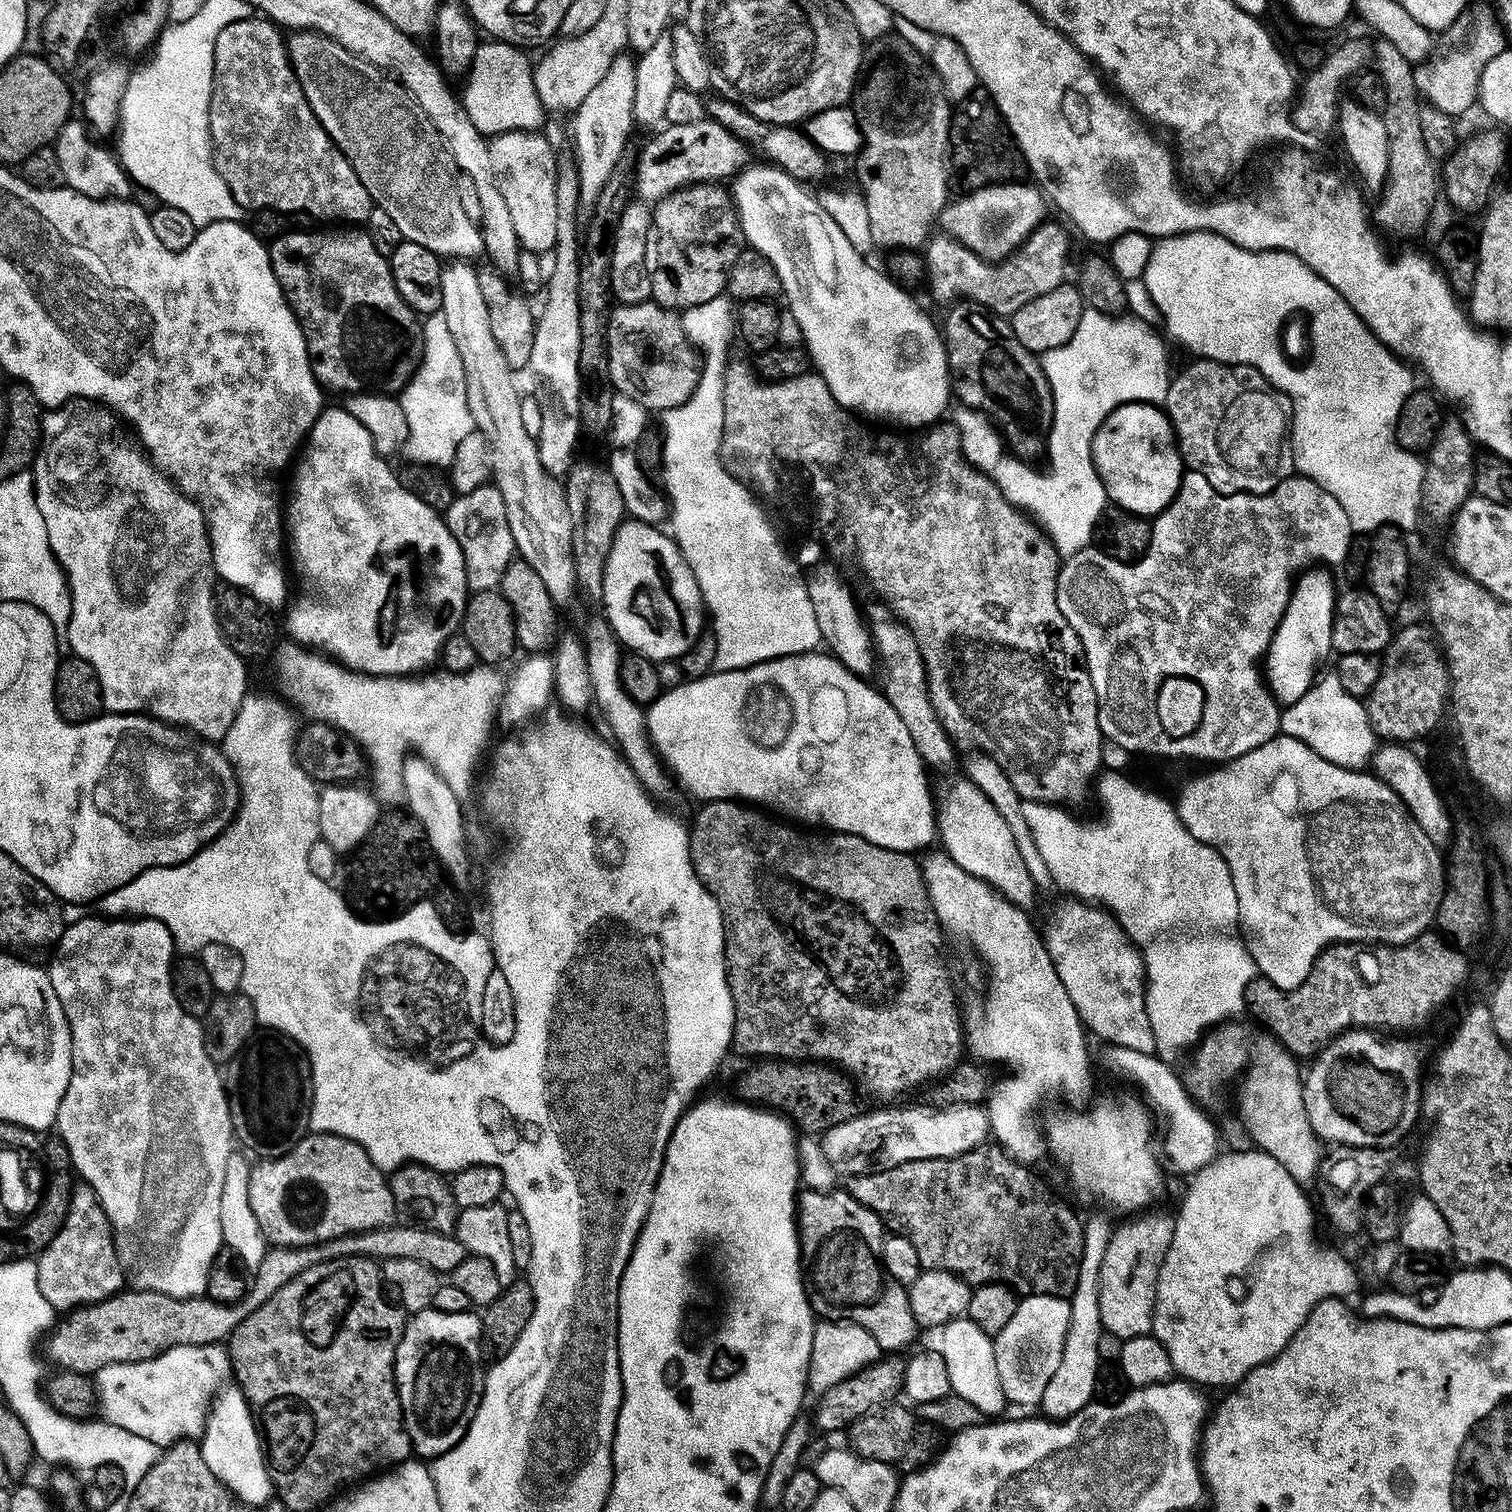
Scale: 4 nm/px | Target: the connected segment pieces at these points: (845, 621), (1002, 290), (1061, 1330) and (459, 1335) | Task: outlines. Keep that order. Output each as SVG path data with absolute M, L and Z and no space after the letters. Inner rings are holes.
M816 564L806 572L810 602L814 606L814 618L818 618L821 641L834 653L837 660L857 674L868 674L874 660L874 641L869 625L862 615L861 605L856 605L850 589L844 585L840 572L832 564Z
M938 232L927 241L924 251L926 284L934 301L940 304L953 303L958 297L967 296L975 298L977 303L988 306L993 301L998 306L1004 306L1010 299L1011 311L1016 311L1027 301L1049 292L1047 288L1040 288L1040 256L1032 256L1032 241L1027 239L1024 243L1025 250L1017 257L1021 264L1026 264L1023 269L1015 264L1004 262L997 264L981 259L966 247L962 247L947 233ZM984 276L984 280L980 280Z
M1026 1296L1017 1303L1014 1318L994 1337L998 1376L1007 1401L1039 1405L1050 1378L1054 1378L1054 1370L1062 1362L1071 1321L1072 1305L1059 1296Z
M434 1307L427 1308L424 1312L415 1313L404 1325L404 1336L396 1351L396 1391L400 1393L400 1408L404 1411L404 1429L412 1440L412 1451L420 1458L435 1458L446 1454L461 1440L472 1425L472 1419L480 1405L480 1398L484 1394L484 1382L486 1379L485 1365L480 1365L480 1348L482 1349L482 1320L475 1311L467 1312L440 1312Z

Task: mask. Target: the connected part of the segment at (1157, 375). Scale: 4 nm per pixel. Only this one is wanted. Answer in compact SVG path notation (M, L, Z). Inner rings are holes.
M1085 307L1083 311L1075 321L1072 336L1065 344L1050 349L1042 356L1042 367L1044 376L1048 379L1050 393L1050 413L1052 412L1052 429L1049 430L1048 436L1046 432L1046 452L1048 448L1049 454L1052 455L1052 468L1039 472L1028 465L1031 463L1006 450L1001 433L993 427L987 415L967 406L960 406L956 412L956 420L954 419L955 427L960 433L960 447L964 449L964 455L972 467L979 468L985 476L991 476L992 481L1000 487L1000 493L1013 507L1023 510L1043 529L1057 553L1064 558L1093 543L1092 531L1104 512L1104 504L1109 503L1104 483L1100 481L1100 475L1096 473L1092 461L1092 439L1100 429L1100 423L1122 404L1139 402L1163 405L1170 383L1168 356L1164 353L1164 344L1142 321L1131 320L1130 317L1124 316L1125 314L1105 314L1097 308Z

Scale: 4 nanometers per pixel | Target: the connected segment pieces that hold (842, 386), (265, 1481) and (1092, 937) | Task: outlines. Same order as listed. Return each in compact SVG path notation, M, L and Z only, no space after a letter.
M759 162L753 168L744 168L735 173L734 179L731 181L730 199L736 209L736 219L740 222L740 232L742 236L748 239L747 247L753 252L760 253L770 262L770 266L776 271L779 291L784 291L784 300L788 303L790 311L790 319L798 322L800 327L800 339L803 347L806 349L810 364L813 369L824 379L826 386L830 390L830 394L839 402L841 408L849 413L857 414L861 412L864 416L873 416L876 420L889 420L892 424L901 424L904 430L924 430L929 426L935 425L941 419L940 416L944 412L944 407L948 404L948 396L950 400L950 373L948 371L948 355L944 349L944 338L941 329L907 296L905 289L901 287L897 281L893 280L891 275L879 272L872 264L864 261L865 257L850 242L850 238L846 238L846 234L842 234L842 230L838 226L838 222L834 222L834 218L830 218L830 214L826 214L820 205L819 199L815 195L813 197L807 192L805 185L801 181L796 180L792 176L788 176L775 166L769 166L767 163Z
M239 1387L227 1388L218 1392L210 1405L210 1415L204 1425L203 1437L199 1441L200 1453L206 1466L210 1466L216 1477L244 1504L259 1506L269 1503L274 1496L274 1485L272 1473L268 1471L268 1461L257 1421Z
M1068 898L1065 904L1057 906L1056 913L1049 918L1048 929L1042 932L1042 941L1052 960L1053 970L1069 995L1074 1010L1080 1015L1085 1029L1109 1040L1109 1045L1129 1048L1138 1054L1153 1055L1156 1052L1156 1039L1144 1005L1144 957L1115 916L1103 907L1093 906L1079 898Z

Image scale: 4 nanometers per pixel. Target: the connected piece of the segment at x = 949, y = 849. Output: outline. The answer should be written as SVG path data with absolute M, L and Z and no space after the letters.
M967 778L956 780L944 792L944 797L939 797L938 807L935 809L936 826L938 829L939 843L944 843L943 851L962 870L974 874L979 880L985 880L991 888L996 889L1001 896L1018 908L1027 909L1028 903L1035 898L1037 887L1032 883L1032 878L1026 870L1026 862L1022 862L1022 854L1018 854L1018 846L1014 842L1014 834L1010 834L1010 826L998 810L994 810L994 802L978 790L974 781Z

